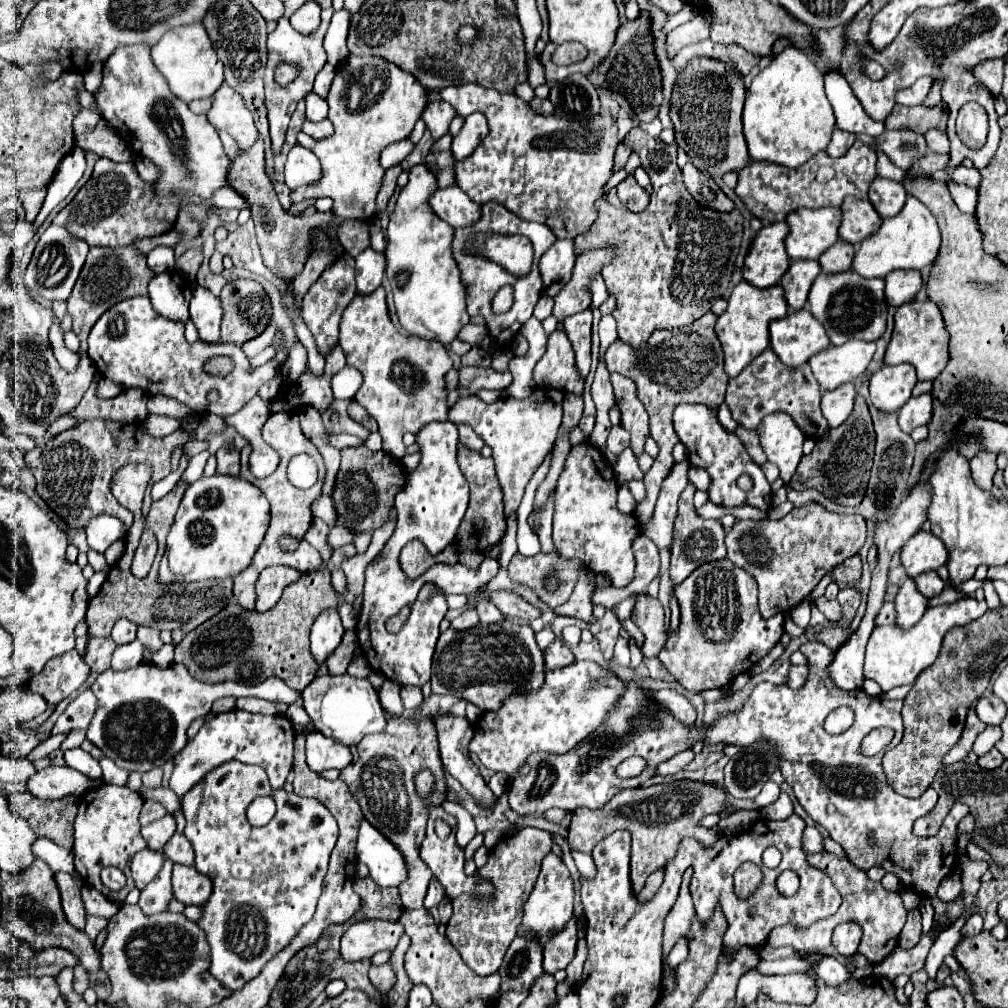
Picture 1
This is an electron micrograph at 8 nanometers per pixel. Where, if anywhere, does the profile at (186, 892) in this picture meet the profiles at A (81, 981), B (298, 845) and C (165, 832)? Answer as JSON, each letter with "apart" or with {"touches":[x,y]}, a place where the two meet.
{"A":"apart","B":{"touches":[209,878]},"C":"apart"}

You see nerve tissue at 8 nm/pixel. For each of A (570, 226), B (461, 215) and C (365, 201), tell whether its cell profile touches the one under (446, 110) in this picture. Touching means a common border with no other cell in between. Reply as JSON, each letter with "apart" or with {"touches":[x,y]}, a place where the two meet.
{"A":{"touches":[450,105]},"B":"apart","C":{"touches":[422,110]}}

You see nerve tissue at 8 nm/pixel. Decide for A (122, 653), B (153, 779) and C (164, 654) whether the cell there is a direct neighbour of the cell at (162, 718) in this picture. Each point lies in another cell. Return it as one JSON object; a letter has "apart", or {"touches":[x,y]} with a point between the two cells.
{"A":{"touches":[126,669]},"B":{"touches":[152,768]},"C":{"touches":[159,667]}}

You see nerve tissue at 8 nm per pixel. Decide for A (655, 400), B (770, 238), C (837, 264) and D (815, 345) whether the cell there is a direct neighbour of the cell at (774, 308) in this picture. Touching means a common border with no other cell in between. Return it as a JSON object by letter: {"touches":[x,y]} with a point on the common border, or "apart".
{"A":{"touches":[721,346]},"B":{"touches":[758,287]},"C":"apart","D":{"touches":[768,326]}}

